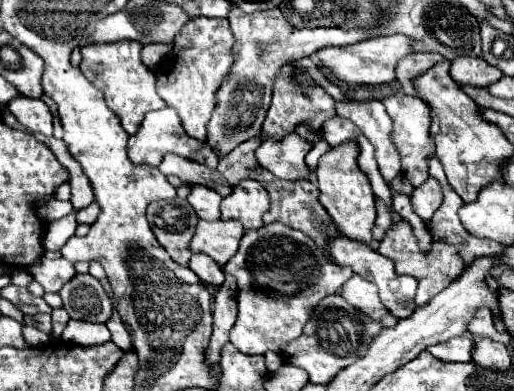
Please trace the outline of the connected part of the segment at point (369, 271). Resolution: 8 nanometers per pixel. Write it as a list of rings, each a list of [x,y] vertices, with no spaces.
[[[335,237],[331,239],[327,245],[325,245],[325,251],[327,255],[337,263],[337,265],[347,265],[351,267],[355,273],[367,277],[371,283],[375,283],[379,287],[379,297],[383,301],[383,305],[395,313],[395,317],[403,319],[403,317],[409,317],[413,311],[415,311],[415,289],[417,289],[417,281],[413,277],[399,277],[393,269],[393,261],[389,261],[387,257],[379,255],[377,251],[373,251],[371,247],[367,245],[359,245],[347,237]]]

